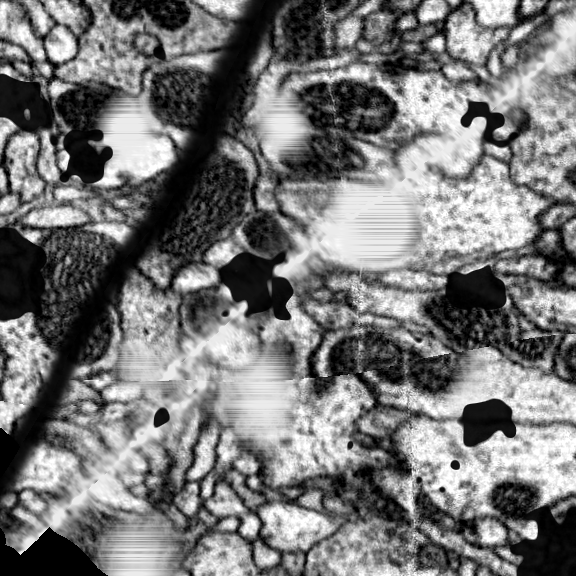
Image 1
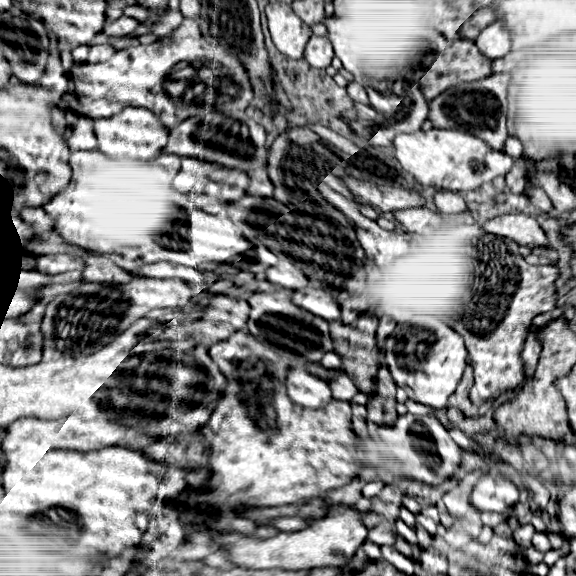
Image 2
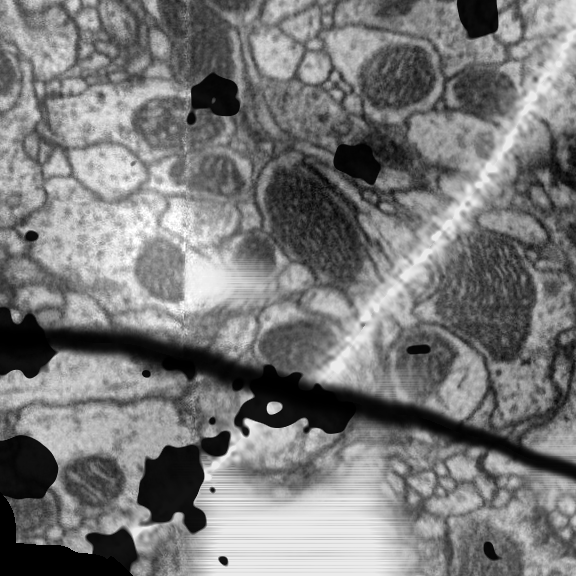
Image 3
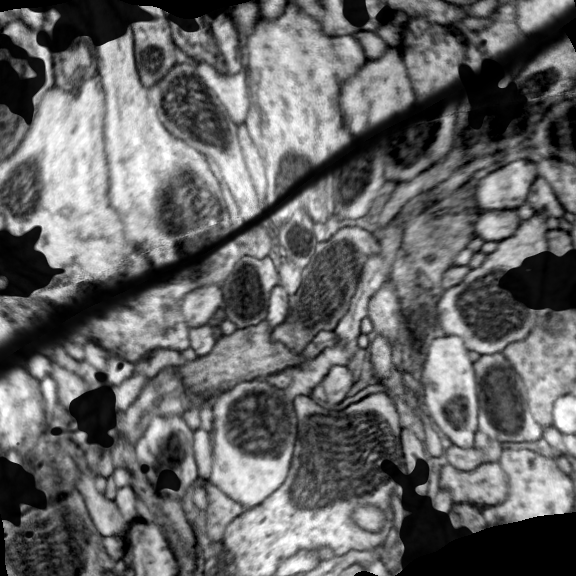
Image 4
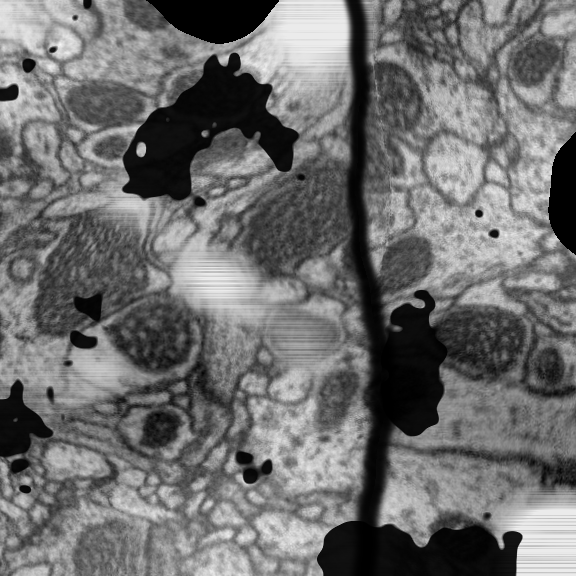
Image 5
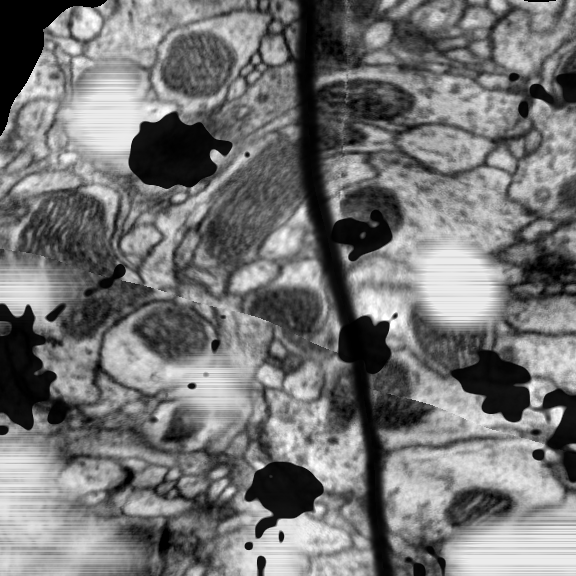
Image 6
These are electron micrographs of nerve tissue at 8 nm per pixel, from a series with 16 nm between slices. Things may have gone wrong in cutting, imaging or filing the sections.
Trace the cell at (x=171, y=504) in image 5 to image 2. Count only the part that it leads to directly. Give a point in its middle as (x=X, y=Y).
(x=428, y=519)

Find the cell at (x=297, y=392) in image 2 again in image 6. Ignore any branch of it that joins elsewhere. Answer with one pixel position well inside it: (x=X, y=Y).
(x=306, y=384)

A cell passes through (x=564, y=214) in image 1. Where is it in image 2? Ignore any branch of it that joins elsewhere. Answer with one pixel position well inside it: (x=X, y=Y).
(x=39, y=221)

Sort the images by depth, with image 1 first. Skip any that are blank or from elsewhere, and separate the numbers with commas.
1, 4, 5, 6, 3, 2

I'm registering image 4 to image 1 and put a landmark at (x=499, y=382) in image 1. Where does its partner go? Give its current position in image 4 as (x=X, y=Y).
(x=151, y=154)

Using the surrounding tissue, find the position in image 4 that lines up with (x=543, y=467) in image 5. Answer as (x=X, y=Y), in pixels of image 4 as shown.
(x=98, y=75)

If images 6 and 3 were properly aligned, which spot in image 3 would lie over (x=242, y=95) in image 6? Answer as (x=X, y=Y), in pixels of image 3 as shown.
(x=345, y=112)

